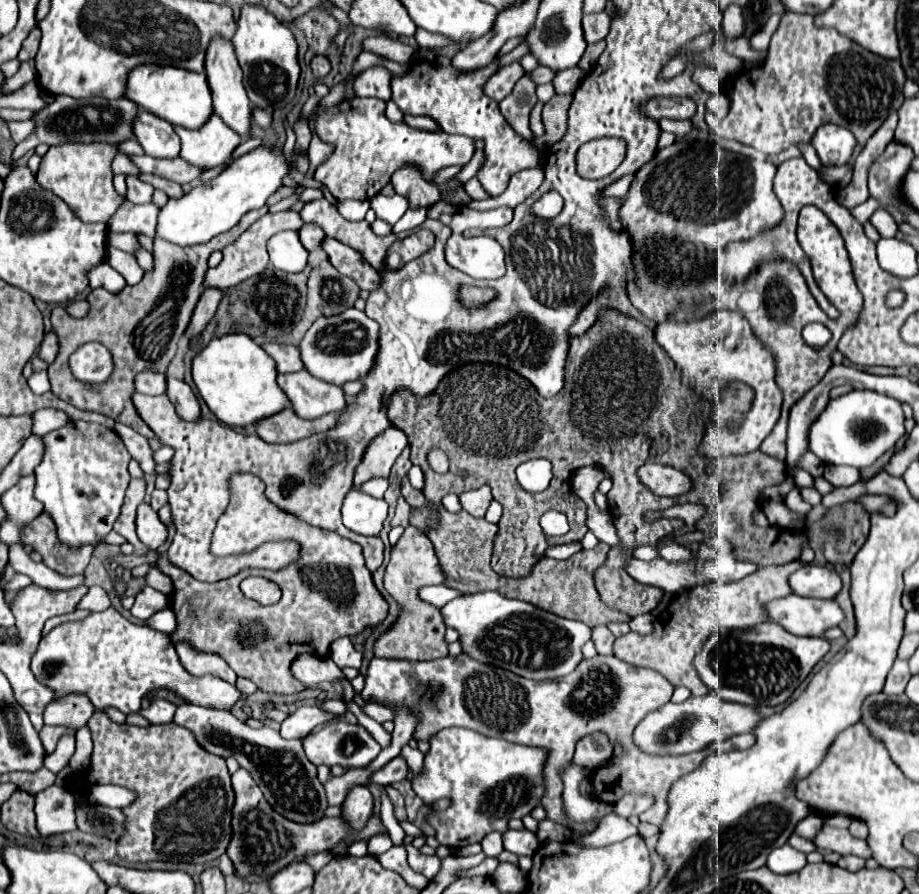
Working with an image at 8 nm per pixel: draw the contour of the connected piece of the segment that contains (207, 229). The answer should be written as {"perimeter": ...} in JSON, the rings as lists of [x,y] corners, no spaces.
{"perimeter":[[[259,146],[235,158],[217,178],[193,188],[179,200],[169,200],[161,208],[159,222],[157,222],[157,238],[169,240],[173,244],[189,244],[189,246],[209,242],[213,236],[231,230],[241,220],[241,216],[247,214],[249,210],[265,206],[267,198],[283,186],[283,178],[287,178],[293,168],[301,174],[308,171],[307,152],[293,150],[293,158],[287,160],[283,150]]]}

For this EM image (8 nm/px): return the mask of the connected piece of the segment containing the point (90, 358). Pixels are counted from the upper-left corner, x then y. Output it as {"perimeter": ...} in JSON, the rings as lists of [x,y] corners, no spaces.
{"perimeter":[[[99,342],[83,344],[69,360],[75,378],[83,382],[103,382],[113,370],[113,360],[109,350]]]}

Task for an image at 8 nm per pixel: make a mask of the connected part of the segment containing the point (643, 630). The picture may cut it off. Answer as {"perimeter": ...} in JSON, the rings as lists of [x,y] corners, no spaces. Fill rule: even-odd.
{"perimeter":[[[645,614],[645,616],[637,616],[629,622],[631,630],[641,634],[641,636],[647,636],[653,632],[653,614]]]}

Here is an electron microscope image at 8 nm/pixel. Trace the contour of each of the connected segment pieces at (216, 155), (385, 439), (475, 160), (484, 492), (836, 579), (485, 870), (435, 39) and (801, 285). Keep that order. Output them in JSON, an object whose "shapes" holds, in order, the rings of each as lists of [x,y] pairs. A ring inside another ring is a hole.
{"shapes":[[[[215,114],[199,130],[175,128],[175,132],[181,138],[181,158],[201,170],[227,164],[233,150],[241,144],[241,136]]],[[[389,428],[377,436],[365,450],[361,464],[355,470],[355,486],[371,478],[389,478],[391,466],[407,446],[407,436],[399,428]]],[[[475,150],[475,153],[468,164],[466,164],[462,170],[456,175],[456,179],[462,184],[465,184],[468,180],[475,177],[479,168],[484,161],[483,150]]],[[[481,486],[477,490],[471,490],[471,492],[463,492],[459,496],[461,504],[463,504],[463,510],[477,516],[477,518],[483,518],[489,504],[491,504],[491,490],[489,486]]],[[[807,564],[791,574],[789,584],[795,594],[799,596],[813,596],[813,598],[835,598],[843,588],[841,576],[835,568]]],[[[485,858],[477,868],[465,872],[463,876],[475,876],[475,874],[485,874],[485,876],[491,877],[491,874],[495,872],[495,868],[499,866],[499,860],[497,858]]],[[[417,28],[417,32],[415,32],[415,40],[419,42],[419,46],[421,46],[421,48],[441,48],[441,46],[449,44],[449,40],[447,40],[447,38],[435,36],[435,34],[425,32],[425,30],[421,30],[421,28]]],[[[767,262],[767,264],[763,264],[753,274],[753,278],[749,278],[747,282],[741,282],[737,286],[735,284],[727,286],[725,298],[721,298],[721,300],[723,300],[723,308],[735,310],[735,312],[739,312],[739,314],[743,314],[745,318],[751,320],[751,328],[753,328],[755,336],[761,340],[761,344],[771,352],[771,356],[775,360],[775,370],[777,370],[775,382],[783,392],[783,410],[781,410],[779,422],[775,424],[771,434],[763,440],[759,450],[765,452],[767,456],[777,458],[777,460],[785,460],[785,438],[787,438],[789,410],[831,368],[831,364],[833,364],[831,354],[837,350],[837,342],[843,336],[843,332],[851,328],[851,322],[839,320],[839,318],[831,320],[819,308],[815,298],[811,296],[801,272],[797,272],[797,268],[789,262]],[[811,322],[825,324],[833,334],[831,342],[827,346],[823,346],[821,350],[807,346],[805,340],[801,338],[801,330]]]]}

